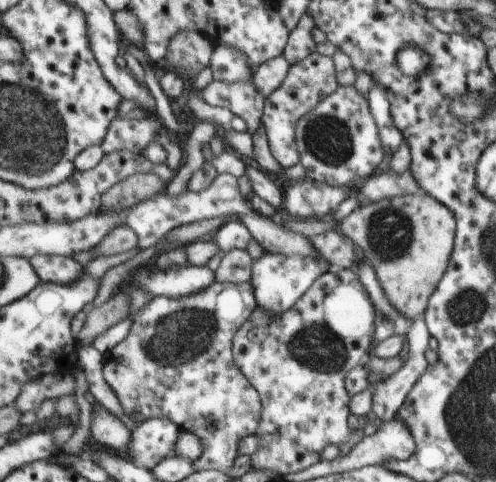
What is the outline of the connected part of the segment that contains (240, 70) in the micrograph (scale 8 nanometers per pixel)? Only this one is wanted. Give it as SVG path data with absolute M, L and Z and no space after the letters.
M226 45L214 47L209 67L214 81L237 83L252 79L246 55Z

